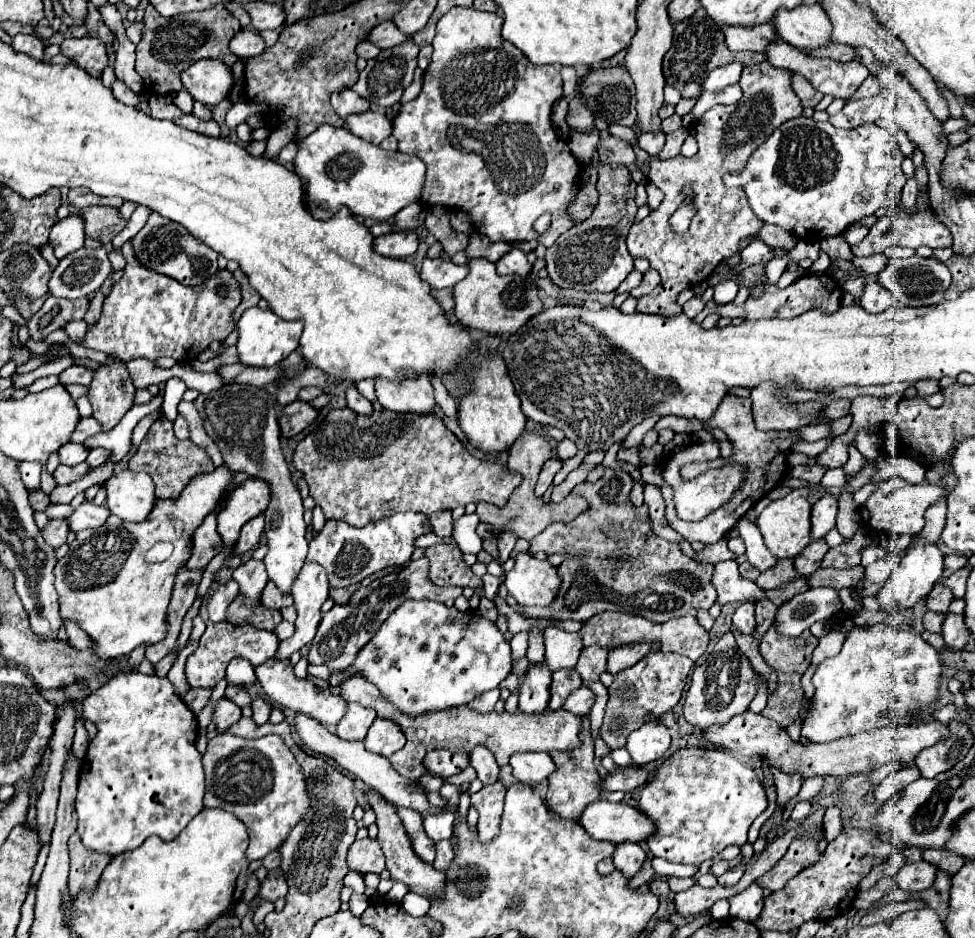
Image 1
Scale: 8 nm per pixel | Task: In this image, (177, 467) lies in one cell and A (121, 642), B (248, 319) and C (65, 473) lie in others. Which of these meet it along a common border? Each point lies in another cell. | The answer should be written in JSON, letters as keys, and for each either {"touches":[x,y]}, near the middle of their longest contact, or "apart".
{"A":{"touches":[186,485]},"B":"apart","C":"apart"}

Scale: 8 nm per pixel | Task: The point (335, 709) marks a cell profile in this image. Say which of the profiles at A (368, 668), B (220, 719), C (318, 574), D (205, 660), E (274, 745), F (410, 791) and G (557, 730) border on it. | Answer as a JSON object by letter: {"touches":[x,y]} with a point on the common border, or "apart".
{"A":"apart","B":"apart","C":{"touches":[281,658]},"D":{"touches":[264,661]},"E":"apart","F":{"touches":[311,717]},"G":{"touches":[343,698]}}

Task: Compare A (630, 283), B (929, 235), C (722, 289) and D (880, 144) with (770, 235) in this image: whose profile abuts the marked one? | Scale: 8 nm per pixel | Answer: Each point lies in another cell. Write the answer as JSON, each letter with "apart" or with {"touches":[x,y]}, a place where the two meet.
{"A":"apart","B":"apart","C":"apart","D":{"touches":[784,229]}}

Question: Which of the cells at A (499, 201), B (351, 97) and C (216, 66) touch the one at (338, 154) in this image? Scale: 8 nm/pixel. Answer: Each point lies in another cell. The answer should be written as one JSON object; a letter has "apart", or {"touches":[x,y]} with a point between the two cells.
{"A":{"touches":[425,168]},"B":{"touches":[356,113]},"C":"apart"}

